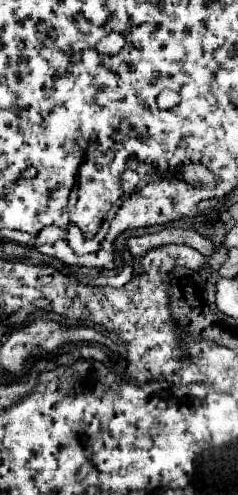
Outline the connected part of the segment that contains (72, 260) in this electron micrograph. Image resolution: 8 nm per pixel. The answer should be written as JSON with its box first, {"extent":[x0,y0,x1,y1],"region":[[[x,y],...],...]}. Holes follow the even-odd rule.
{"extent":[41,242,115,268],"region":[[[55,242],[51,246],[43,246],[41,252],[47,254],[47,256],[53,256],[53,258],[59,258],[61,262],[65,262],[69,266],[87,266],[87,268],[93,268],[93,266],[97,266],[97,268],[113,268],[115,266],[113,258],[109,256],[111,246],[109,248],[103,246],[95,256],[77,256],[77,254],[73,254],[73,250],[69,248],[67,242]],[[101,254],[105,254],[103,256],[105,262],[101,260]]]}

